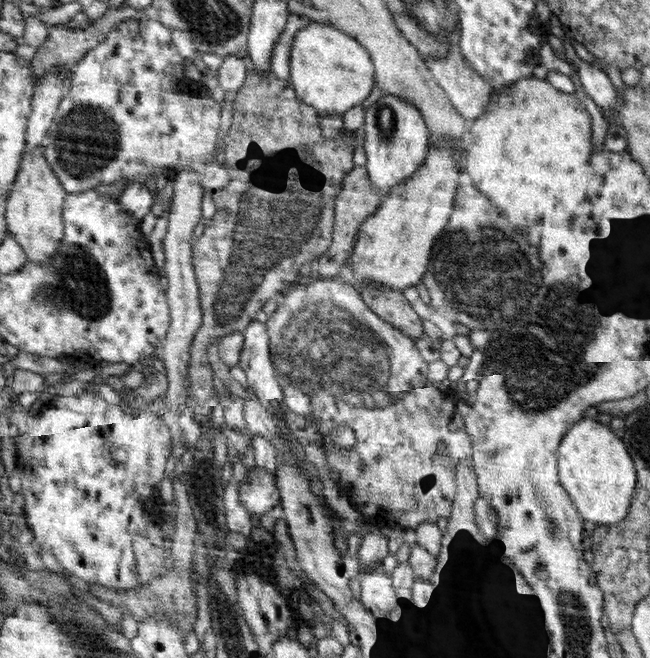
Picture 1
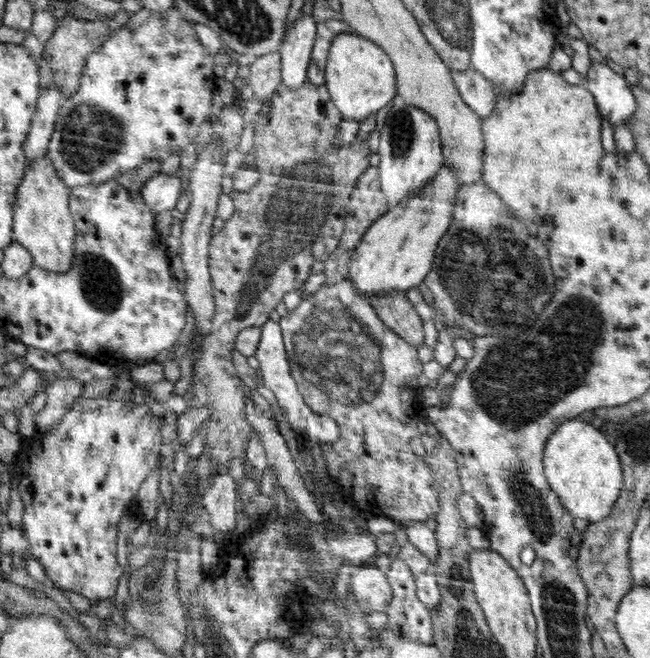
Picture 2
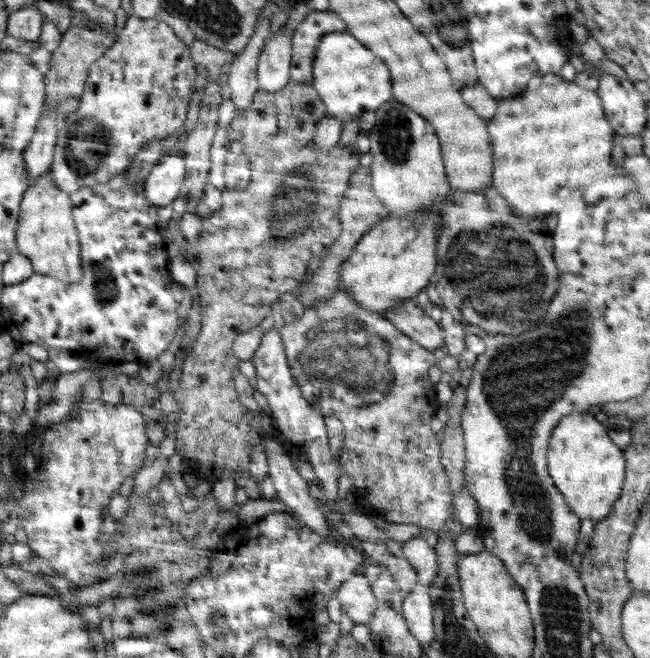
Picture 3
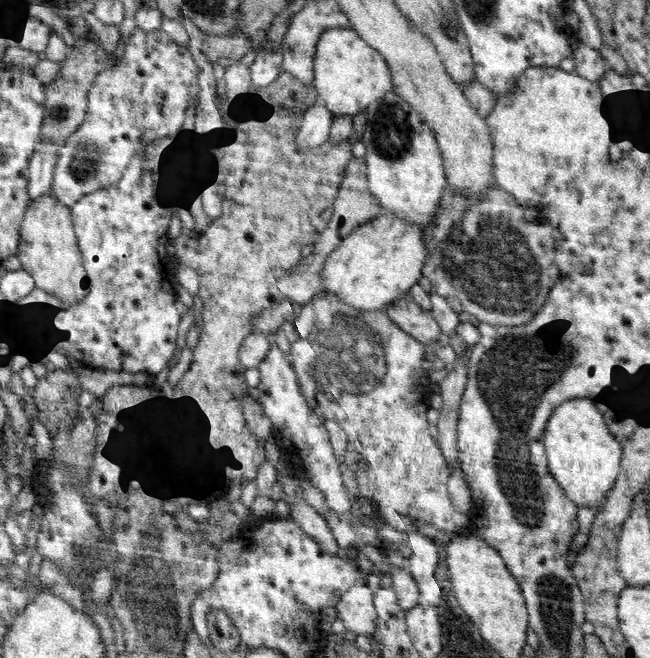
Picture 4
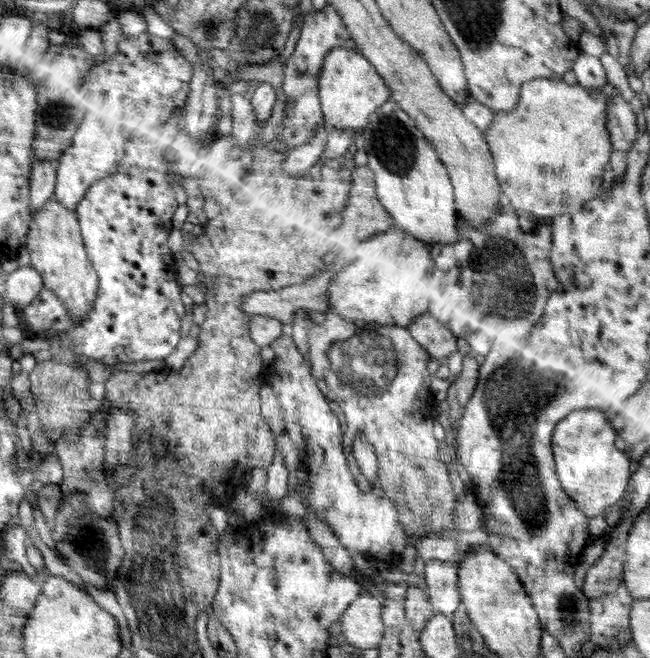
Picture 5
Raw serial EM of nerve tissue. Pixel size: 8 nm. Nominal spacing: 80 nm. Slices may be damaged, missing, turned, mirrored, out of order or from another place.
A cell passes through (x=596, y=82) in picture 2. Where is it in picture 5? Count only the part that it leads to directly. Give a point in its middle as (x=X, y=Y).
(x=622, y=122)

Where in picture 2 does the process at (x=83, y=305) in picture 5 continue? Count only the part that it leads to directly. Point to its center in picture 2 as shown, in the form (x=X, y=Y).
(x=42, y=221)

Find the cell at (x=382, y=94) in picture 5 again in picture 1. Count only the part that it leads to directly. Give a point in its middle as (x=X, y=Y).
(x=329, y=70)

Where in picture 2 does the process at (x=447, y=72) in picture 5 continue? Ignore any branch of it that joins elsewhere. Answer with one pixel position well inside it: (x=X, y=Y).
(x=444, y=16)

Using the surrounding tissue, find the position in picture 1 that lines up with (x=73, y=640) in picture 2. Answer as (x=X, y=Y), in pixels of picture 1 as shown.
(x=77, y=625)

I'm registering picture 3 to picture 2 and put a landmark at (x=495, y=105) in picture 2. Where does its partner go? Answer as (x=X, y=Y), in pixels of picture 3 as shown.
(x=497, y=106)

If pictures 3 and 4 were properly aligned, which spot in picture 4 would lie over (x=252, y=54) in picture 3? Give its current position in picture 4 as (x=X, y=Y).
(x=248, y=44)

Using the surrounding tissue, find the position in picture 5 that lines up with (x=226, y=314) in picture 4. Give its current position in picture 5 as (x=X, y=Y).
(x=232, y=298)

